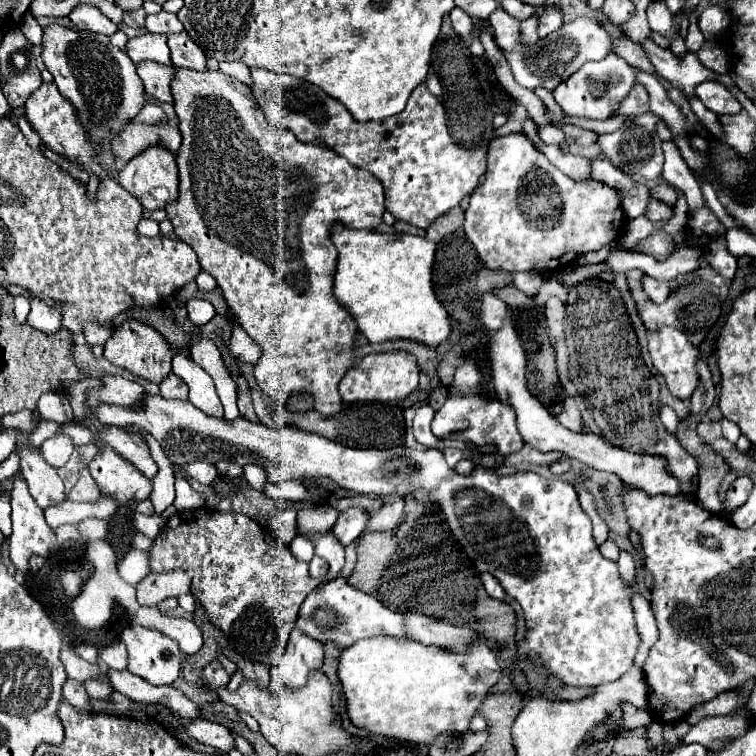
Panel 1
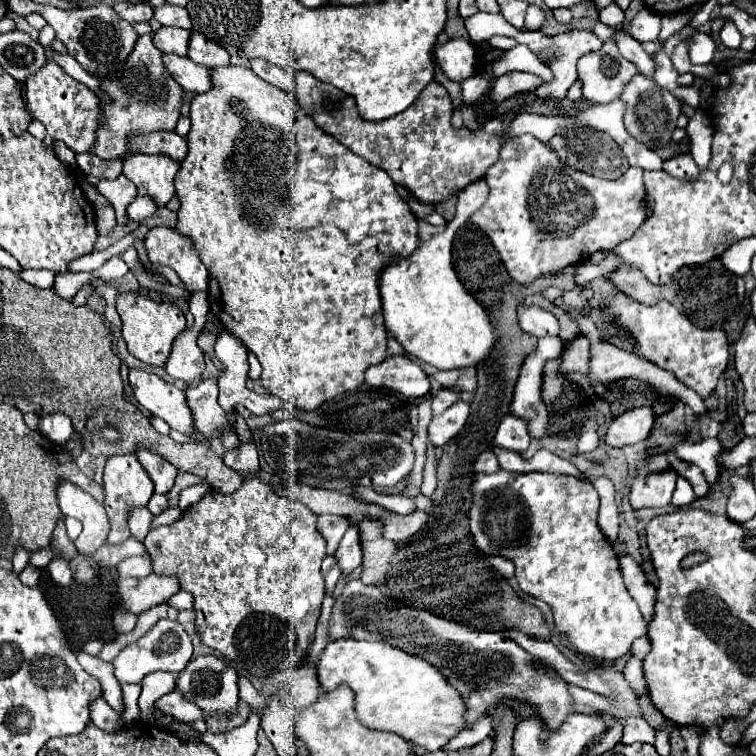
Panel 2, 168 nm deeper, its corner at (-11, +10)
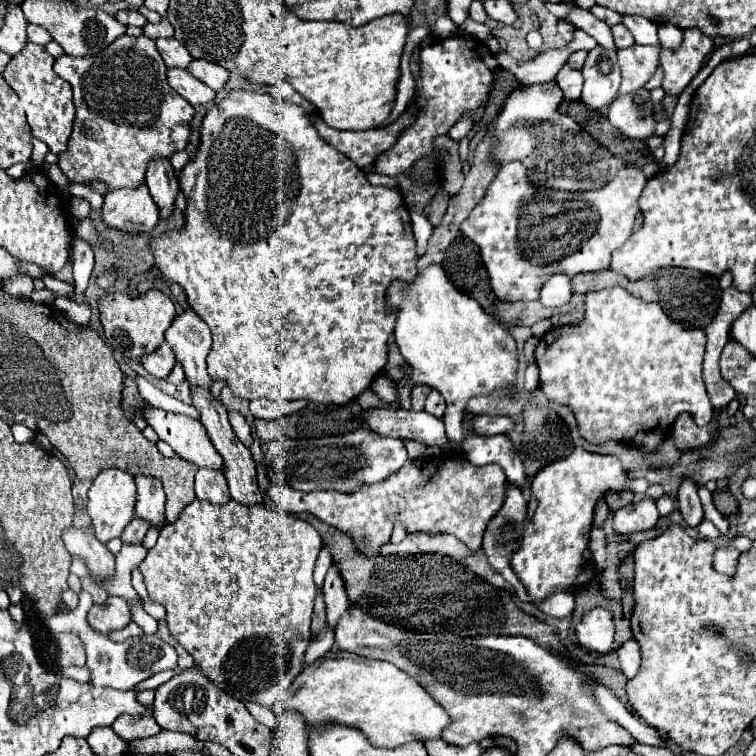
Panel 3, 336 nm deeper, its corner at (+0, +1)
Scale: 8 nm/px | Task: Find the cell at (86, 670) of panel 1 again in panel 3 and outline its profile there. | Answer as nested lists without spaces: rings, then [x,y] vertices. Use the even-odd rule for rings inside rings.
[[[123,714],[114,720],[112,730],[120,734],[124,740],[136,740],[136,738],[146,738],[146,736],[156,736],[162,732],[162,728],[156,724],[152,716],[146,718],[132,718],[128,714]]]

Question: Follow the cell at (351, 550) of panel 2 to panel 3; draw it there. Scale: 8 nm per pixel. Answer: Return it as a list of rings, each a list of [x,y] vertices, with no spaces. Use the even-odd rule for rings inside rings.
[[[334,564],[330,566],[330,570],[328,570],[326,578],[324,578],[322,592],[324,592],[324,600],[326,600],[326,618],[328,618],[328,624],[334,628],[338,618],[350,606],[350,600],[348,600],[346,590],[344,590],[344,580],[340,578],[340,570],[336,570]]]

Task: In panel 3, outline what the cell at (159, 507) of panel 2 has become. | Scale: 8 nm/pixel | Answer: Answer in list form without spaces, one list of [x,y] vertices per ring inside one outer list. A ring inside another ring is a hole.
[[[134,518],[126,528],[124,528],[124,532],[122,532],[122,542],[140,542],[144,536],[146,536],[146,532],[150,530],[150,526],[148,526],[148,522],[142,522],[144,518]]]

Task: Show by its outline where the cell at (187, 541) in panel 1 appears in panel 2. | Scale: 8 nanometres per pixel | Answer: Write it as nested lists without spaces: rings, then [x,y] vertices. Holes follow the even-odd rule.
[[[241,441],[237,449],[223,453],[223,461],[241,473],[241,487],[233,495],[209,491],[177,523],[149,531],[143,543],[151,555],[153,571],[177,577],[179,587],[193,595],[195,629],[203,645],[219,651],[245,677],[271,677],[279,671],[295,669],[313,641],[325,597],[321,577],[325,539],[317,531],[319,517],[311,509],[295,499],[277,495],[269,483],[259,479],[257,447],[253,441]]]

